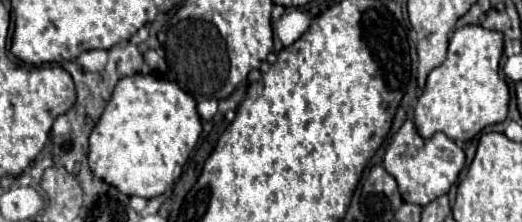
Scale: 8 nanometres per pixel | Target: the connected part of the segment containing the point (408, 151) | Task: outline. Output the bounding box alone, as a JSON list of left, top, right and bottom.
[384,120,464,206]

